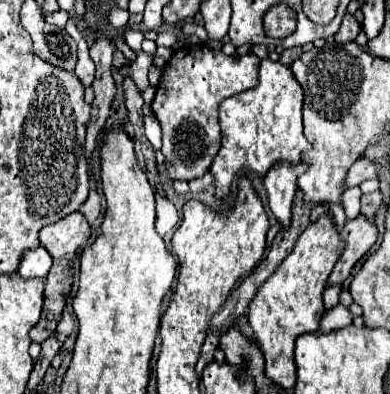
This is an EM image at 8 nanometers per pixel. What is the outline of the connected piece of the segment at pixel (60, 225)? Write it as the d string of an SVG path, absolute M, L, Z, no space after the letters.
M76 211L72 215L66 215L58 223L52 223L52 225L46 225L46 227L40 229L40 245L46 247L46 251L52 255L52 267L50 267L50 271L46 275L46 281L44 281L46 289L44 289L42 317L40 317L38 325L32 327L32 331L30 331L30 339L34 343L46 341L56 331L56 325L60 323L60 317L62 317L62 311L64 311L64 305L66 305L66 299L68 299L68 293L70 293L70 287L72 287L72 261L76 257L78 247L82 243L86 243L88 237L90 237L90 225L80 211Z

